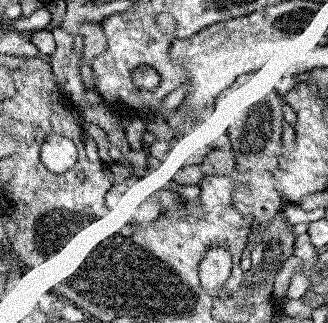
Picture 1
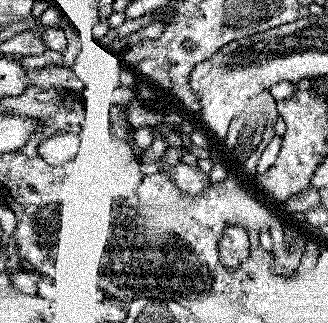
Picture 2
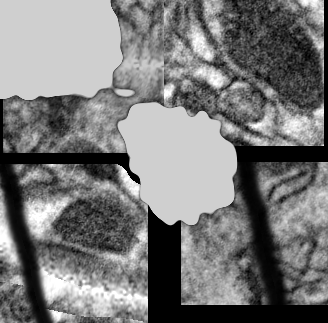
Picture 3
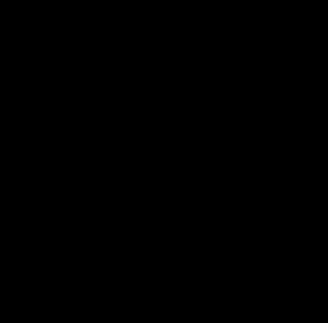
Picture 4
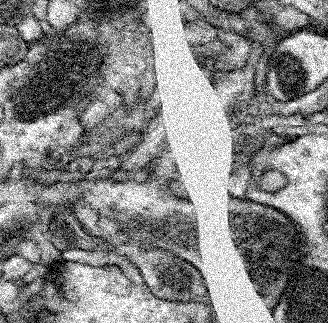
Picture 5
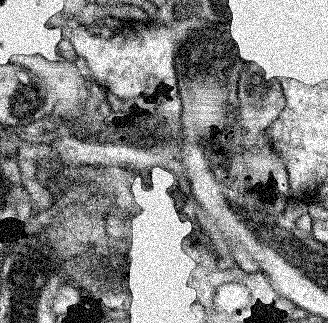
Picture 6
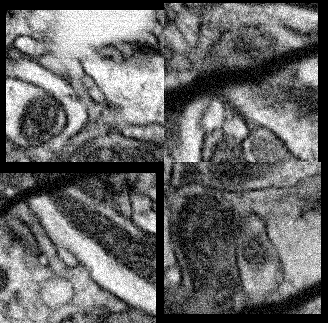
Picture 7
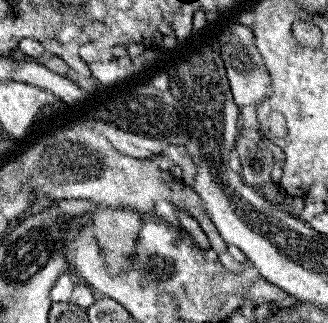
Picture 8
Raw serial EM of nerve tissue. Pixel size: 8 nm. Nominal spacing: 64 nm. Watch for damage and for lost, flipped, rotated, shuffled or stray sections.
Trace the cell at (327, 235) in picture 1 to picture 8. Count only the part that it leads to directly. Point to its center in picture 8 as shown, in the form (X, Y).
(326, 224)

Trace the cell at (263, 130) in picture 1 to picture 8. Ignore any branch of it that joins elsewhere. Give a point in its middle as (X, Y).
(244, 66)

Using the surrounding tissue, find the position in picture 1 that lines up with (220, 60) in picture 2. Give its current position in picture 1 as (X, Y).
(201, 40)

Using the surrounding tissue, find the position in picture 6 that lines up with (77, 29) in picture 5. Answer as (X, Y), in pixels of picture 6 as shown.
(69, 279)

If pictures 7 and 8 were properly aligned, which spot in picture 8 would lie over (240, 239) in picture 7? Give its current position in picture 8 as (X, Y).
(227, 50)

